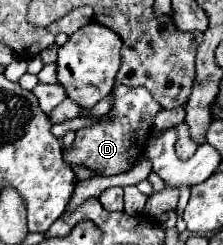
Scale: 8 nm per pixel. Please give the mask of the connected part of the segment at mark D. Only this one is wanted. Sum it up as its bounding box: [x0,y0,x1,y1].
[64,85,162,175]

